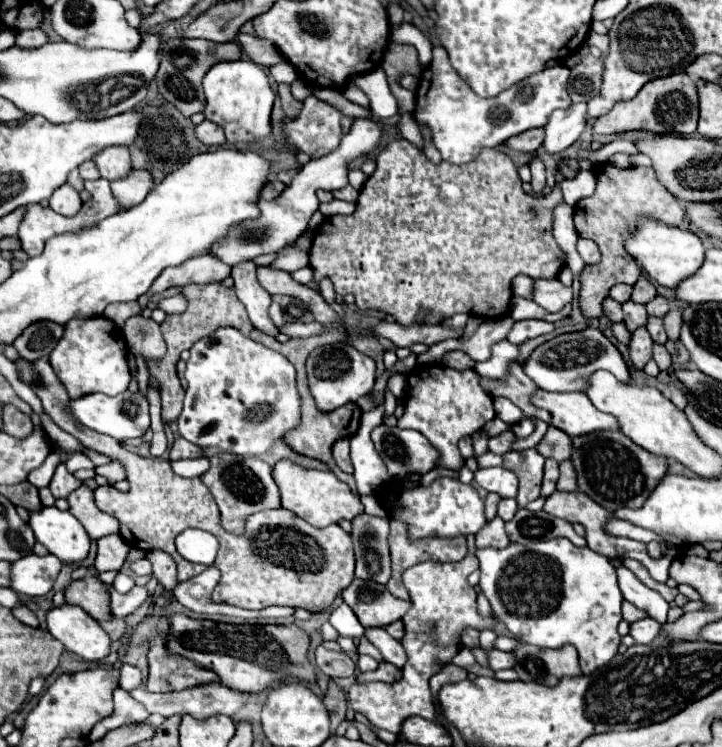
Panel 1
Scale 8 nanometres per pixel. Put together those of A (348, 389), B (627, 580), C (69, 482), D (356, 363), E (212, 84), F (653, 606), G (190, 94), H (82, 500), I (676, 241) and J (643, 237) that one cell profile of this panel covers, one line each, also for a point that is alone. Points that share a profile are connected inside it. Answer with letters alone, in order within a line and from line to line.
A D
B F
C
E
G
H
I J

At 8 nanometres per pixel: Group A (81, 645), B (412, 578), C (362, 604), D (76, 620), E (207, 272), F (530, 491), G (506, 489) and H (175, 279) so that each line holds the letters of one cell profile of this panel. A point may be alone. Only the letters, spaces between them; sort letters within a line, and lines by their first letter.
A D
B
C
E H
F
G

